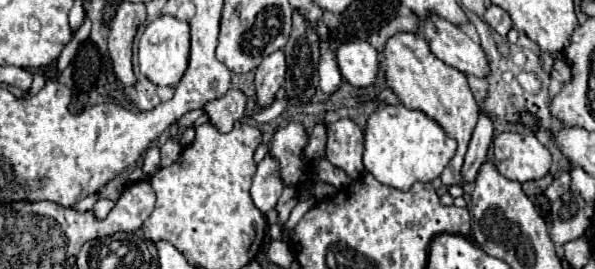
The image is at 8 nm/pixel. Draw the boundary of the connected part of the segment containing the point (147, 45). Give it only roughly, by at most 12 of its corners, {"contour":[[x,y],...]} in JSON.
{"contour":[[153,20],[139,68],[155,86],[177,86],[189,62],[189,24]]}

